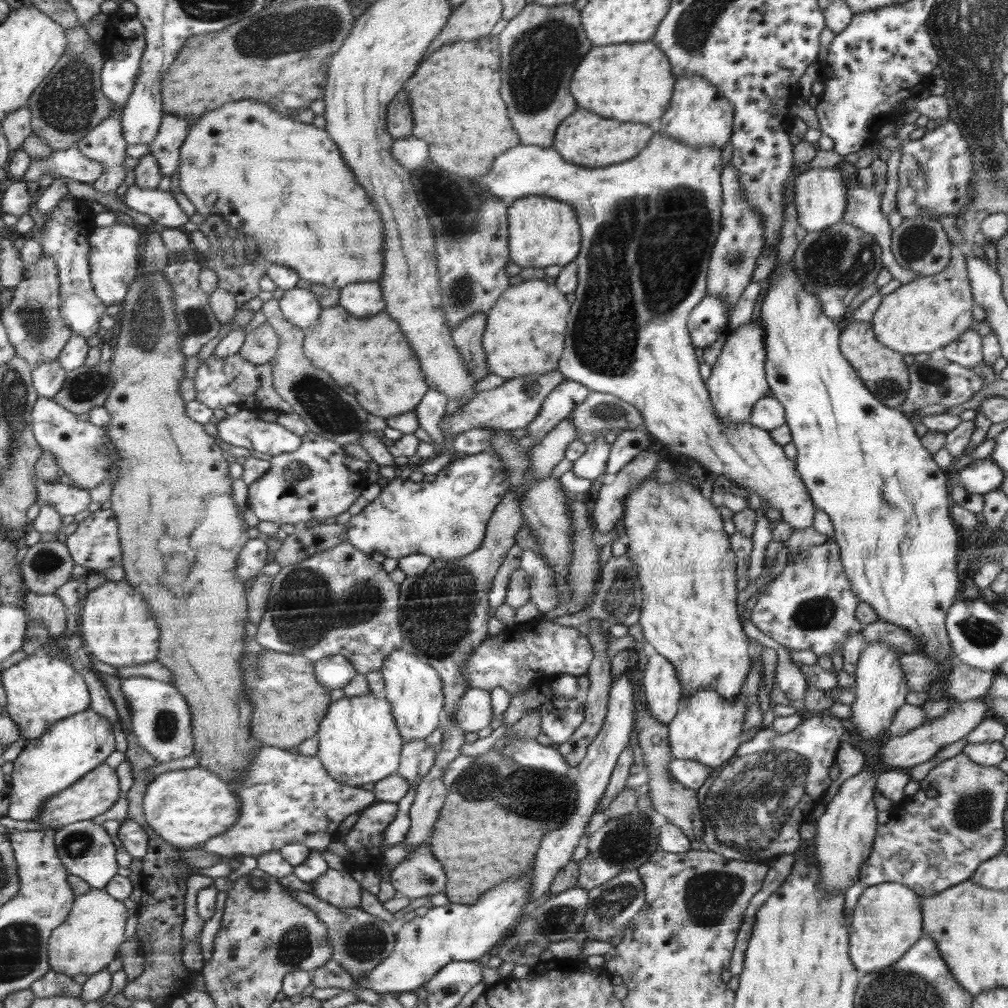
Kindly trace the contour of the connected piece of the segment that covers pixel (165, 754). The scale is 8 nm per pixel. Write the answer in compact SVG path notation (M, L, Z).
M133 676L123 680L123 689L133 714L132 726L142 748L146 748L162 764L195 752L197 739L193 726L193 711L188 699L176 685L162 679Z

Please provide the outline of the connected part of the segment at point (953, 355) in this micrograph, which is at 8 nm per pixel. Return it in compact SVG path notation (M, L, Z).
M974 330L963 333L957 341L943 347L945 360L965 368L975 368L984 362L981 349L981 337Z

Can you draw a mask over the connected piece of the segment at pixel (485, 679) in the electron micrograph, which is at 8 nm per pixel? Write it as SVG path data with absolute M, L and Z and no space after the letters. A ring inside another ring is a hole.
M536 620L529 624L512 624L506 626L500 633L486 637L486 641L474 649L474 653L466 661L466 683L471 688L491 691L494 688L504 688L510 698L526 698L526 694L534 694L534 690L546 690L546 686L560 678L562 674L575 677L589 672L593 664L594 648L590 646L583 629L563 626L552 621Z

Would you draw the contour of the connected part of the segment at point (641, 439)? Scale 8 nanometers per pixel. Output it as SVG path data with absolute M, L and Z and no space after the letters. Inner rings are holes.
M645 428L626 429L611 443L605 474L617 474L640 451L649 448L651 436Z

